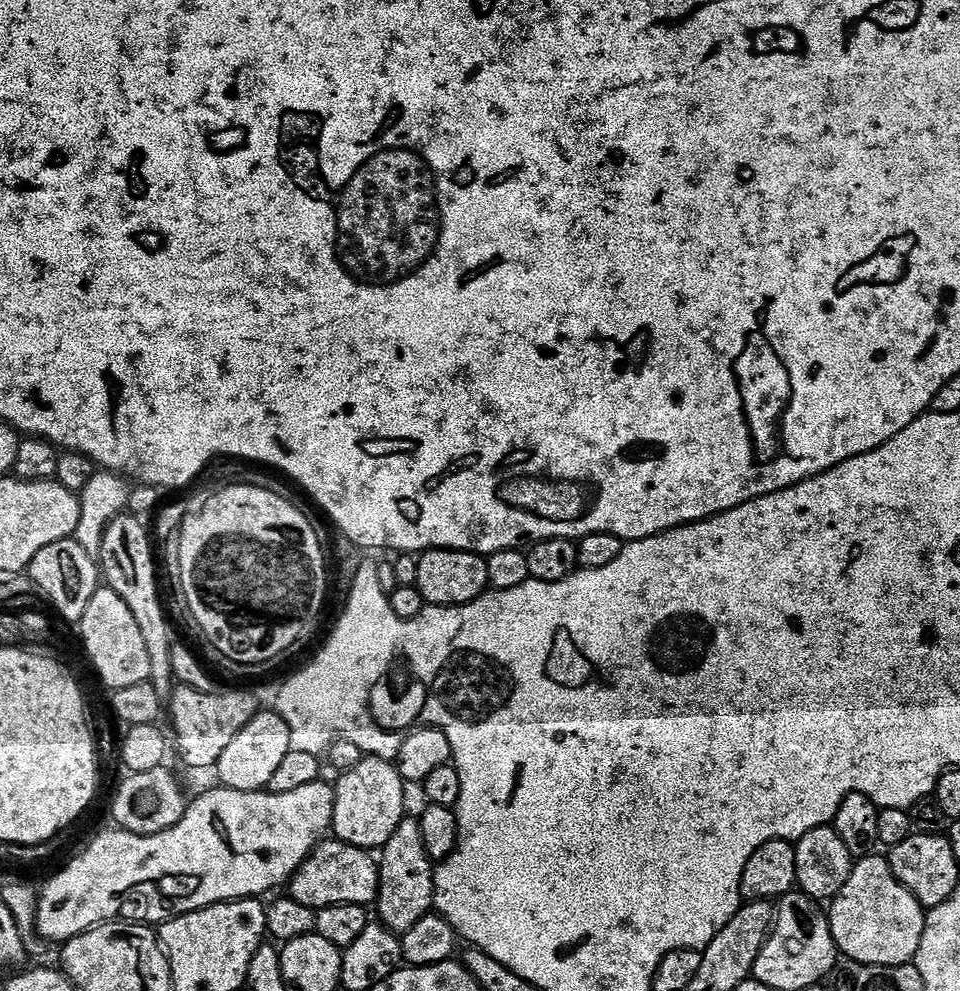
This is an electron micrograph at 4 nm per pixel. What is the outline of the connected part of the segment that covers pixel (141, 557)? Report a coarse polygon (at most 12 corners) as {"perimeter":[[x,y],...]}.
{"perimeter":[[113,518],[98,567],[130,606],[160,696],[174,687],[174,637],[143,519]]}

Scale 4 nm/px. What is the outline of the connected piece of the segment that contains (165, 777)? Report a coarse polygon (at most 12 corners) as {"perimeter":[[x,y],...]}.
{"perimeter":[[165,766],[125,775],[117,829],[149,836],[182,822],[190,800]]}

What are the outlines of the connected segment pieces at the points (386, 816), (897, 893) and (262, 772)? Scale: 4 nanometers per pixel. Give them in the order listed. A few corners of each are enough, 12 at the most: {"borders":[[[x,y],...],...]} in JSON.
{"borders":[[[391,759],[335,781],[331,835],[382,850],[406,818]],[[883,855],[827,905],[841,957],[911,964],[926,910]],[[275,710],[257,711],[218,758],[226,788],[262,792],[292,747]]]}

